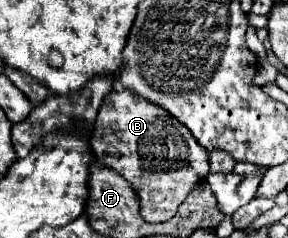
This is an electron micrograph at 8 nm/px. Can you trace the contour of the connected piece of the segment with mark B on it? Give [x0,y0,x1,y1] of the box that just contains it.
[92,90,208,222]

